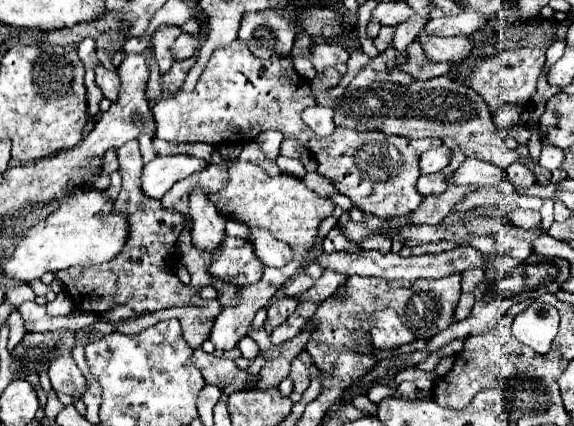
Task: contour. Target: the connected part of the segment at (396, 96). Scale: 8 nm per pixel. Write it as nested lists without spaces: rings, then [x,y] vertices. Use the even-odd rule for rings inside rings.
[[[437,77],[429,81],[415,79],[409,85],[375,81],[369,87],[357,89],[345,97],[335,107],[335,125],[349,127],[357,131],[381,131],[385,135],[401,135],[407,139],[437,137],[447,147],[461,147],[467,157],[489,161],[501,169],[507,169],[511,163],[525,163],[541,185],[547,185],[549,171],[541,169],[533,159],[519,159],[513,149],[507,149],[501,135],[495,133],[495,123],[485,101],[463,83],[457,83],[449,77]]]

